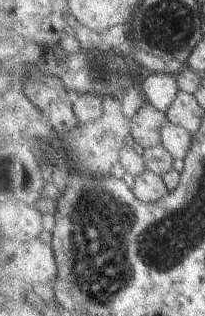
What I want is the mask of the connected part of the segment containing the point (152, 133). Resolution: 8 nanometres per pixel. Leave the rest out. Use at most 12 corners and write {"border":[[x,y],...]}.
{"border":[[151,102],[132,119],[142,150],[162,144],[168,113]]}

